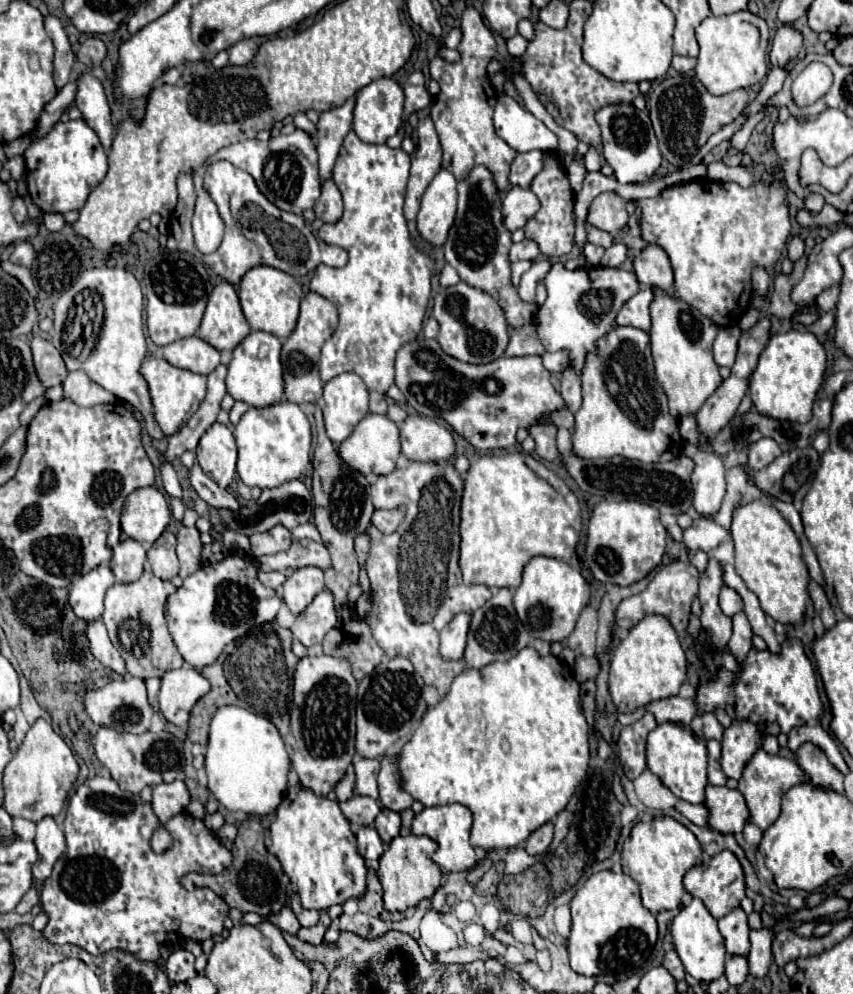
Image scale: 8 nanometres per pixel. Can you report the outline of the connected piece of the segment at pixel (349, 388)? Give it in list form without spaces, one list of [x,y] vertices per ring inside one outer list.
[[[345,372],[323,388],[323,416],[327,436],[333,444],[341,444],[353,428],[369,414],[369,392],[355,372]]]

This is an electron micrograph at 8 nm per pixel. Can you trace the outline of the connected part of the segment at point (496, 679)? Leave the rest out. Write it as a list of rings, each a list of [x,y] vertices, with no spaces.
[[[523,648],[509,662],[493,662],[493,664],[487,664],[485,668],[467,668],[465,672],[455,676],[455,680],[449,686],[449,692],[433,708],[427,710],[427,714],[419,722],[413,736],[403,744],[397,758],[399,758],[401,788],[405,788],[423,806],[439,806],[439,804],[459,802],[473,812],[473,824],[470,833],[471,846],[475,846],[475,848],[479,846],[483,850],[513,848],[521,842],[525,842],[533,830],[537,830],[545,822],[553,820],[567,806],[577,784],[587,778],[590,759],[589,724],[583,716],[583,708],[581,708],[581,700],[579,700],[579,684],[573,678],[571,670],[567,670],[559,658],[555,658],[551,654],[541,658],[533,648]]]

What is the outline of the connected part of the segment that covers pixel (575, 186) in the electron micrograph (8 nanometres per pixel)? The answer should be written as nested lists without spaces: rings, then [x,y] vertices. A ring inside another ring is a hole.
[[[584,160],[573,162],[567,169],[570,186],[575,193],[578,193],[583,185],[583,180],[587,175]]]

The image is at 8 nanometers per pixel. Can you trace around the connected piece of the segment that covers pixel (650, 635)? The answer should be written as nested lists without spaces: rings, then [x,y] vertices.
[[[649,614],[635,624],[627,638],[623,638],[611,652],[609,670],[609,692],[619,712],[633,712],[653,700],[669,698],[679,692],[679,686],[687,678],[687,660],[679,644],[675,628],[665,616]]]

